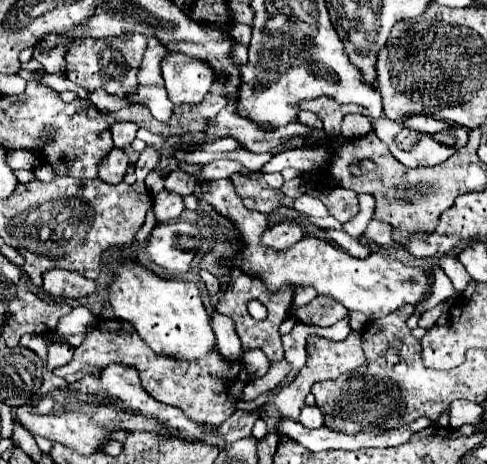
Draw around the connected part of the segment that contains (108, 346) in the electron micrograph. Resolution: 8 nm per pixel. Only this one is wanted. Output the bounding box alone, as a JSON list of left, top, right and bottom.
[54,320,250,428]

